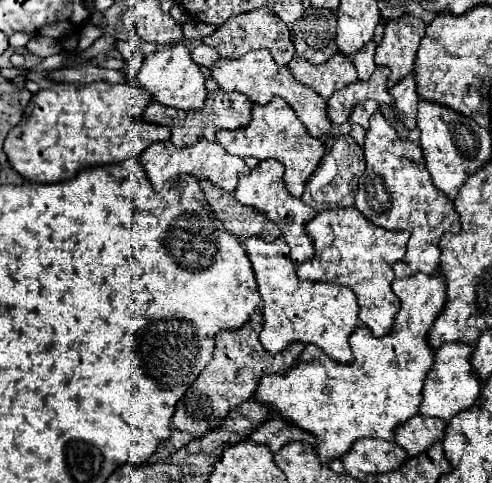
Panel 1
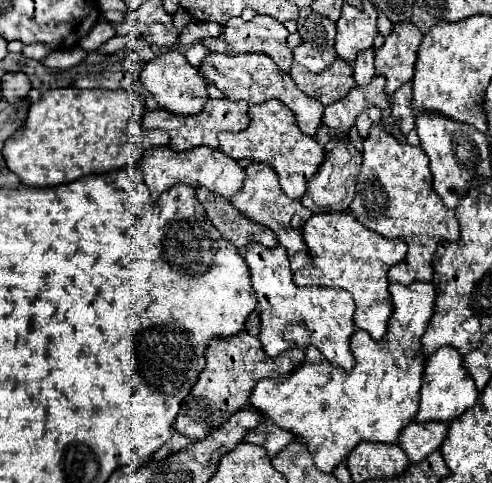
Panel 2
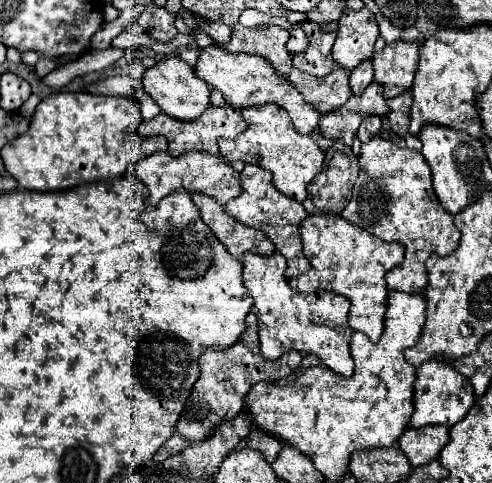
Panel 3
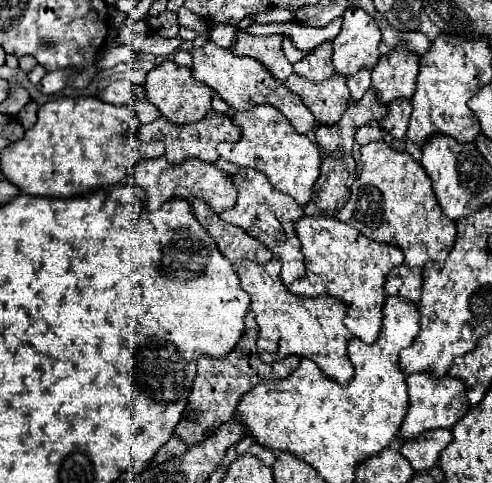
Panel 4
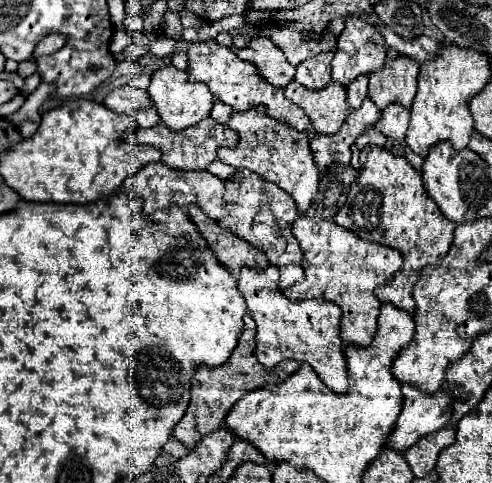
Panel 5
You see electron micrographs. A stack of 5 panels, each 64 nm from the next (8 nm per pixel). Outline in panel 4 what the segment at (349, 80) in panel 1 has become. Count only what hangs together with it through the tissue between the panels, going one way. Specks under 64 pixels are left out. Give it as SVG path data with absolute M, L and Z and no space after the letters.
M292 74L286 80L286 88L300 96L304 106L314 114L316 122L322 126L336 124L350 102L346 78L338 74L334 74L330 80L320 84L312 84L302 76Z

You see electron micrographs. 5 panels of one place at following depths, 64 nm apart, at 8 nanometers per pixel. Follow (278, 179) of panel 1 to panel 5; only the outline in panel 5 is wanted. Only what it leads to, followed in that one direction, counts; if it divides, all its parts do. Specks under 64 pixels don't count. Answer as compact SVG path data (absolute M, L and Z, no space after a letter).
M236 170L228 180L226 180L226 204L228 204L228 214L220 218L220 226L226 228L228 232L236 234L238 238L246 240L254 248L262 250L268 258L270 264L278 266L280 270L280 282L278 288L286 290L288 286L298 284L304 280L304 270L302 270L302 250L300 244L294 240L290 226L298 218L296 204L292 196L276 188L276 184L268 184L260 180L254 172L248 170Z

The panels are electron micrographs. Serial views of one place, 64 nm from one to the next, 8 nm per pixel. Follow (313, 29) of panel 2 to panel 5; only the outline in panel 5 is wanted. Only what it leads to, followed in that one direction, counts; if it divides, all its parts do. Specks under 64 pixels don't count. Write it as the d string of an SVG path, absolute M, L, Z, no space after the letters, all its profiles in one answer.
M322 52L310 60L304 60L298 64L296 70L296 82L306 86L308 90L320 90L324 88L332 78L330 78L330 62L332 62L332 52Z

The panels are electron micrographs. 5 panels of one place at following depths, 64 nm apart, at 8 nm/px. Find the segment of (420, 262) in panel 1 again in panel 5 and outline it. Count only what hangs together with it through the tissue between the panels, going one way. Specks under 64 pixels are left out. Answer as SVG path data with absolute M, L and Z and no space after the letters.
M364 148L360 152L360 172L356 182L350 184L344 206L338 210L334 222L362 240L378 242L398 250L404 258L404 268L396 272L396 278L380 284L376 288L376 298L380 302L394 304L404 312L414 312L412 288L420 270L428 264L436 266L446 256L452 240L454 228L448 218L442 216L440 208L426 196L422 186L422 174L416 172L404 156L394 156L384 148Z

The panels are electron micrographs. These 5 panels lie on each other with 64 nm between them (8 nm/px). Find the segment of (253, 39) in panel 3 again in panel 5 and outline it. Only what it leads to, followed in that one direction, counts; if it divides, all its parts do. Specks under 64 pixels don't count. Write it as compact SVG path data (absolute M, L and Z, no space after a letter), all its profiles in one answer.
M254 38L246 48L238 50L238 58L252 62L258 74L276 88L286 88L294 80L296 66L292 66L284 52L268 38Z

